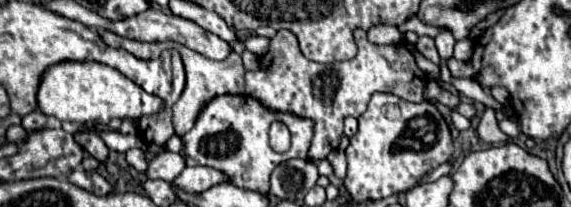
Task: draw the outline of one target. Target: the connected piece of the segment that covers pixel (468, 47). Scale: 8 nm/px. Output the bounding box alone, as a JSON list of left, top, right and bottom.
[453,39,474,61]

